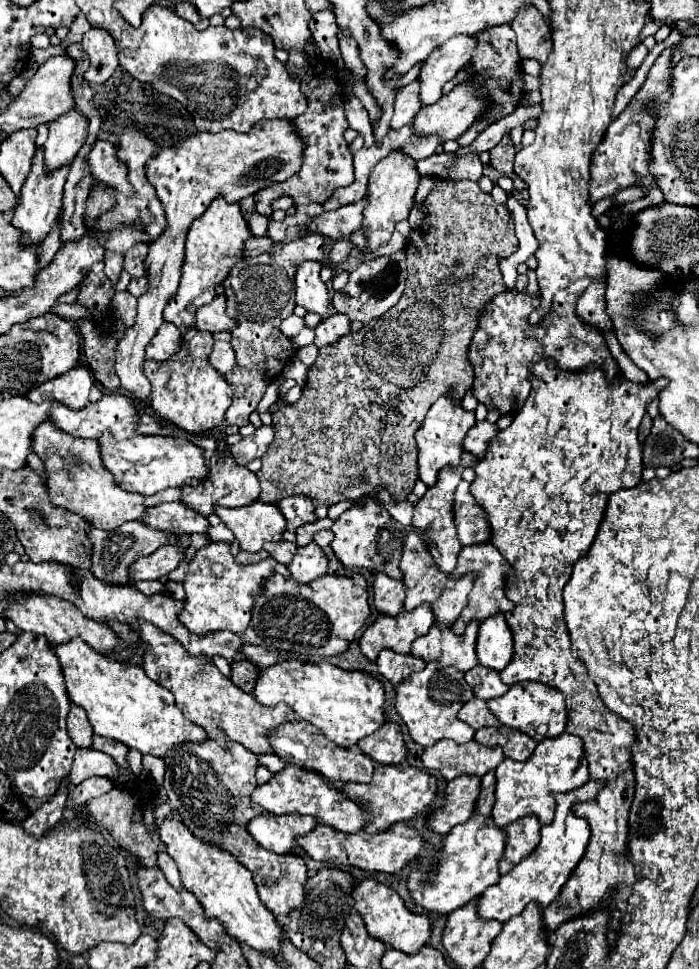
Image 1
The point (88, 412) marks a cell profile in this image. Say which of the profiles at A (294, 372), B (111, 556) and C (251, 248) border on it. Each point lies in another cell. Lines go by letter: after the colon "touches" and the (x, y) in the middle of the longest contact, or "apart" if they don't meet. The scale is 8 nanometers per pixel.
A: apart
B: apart
C: apart

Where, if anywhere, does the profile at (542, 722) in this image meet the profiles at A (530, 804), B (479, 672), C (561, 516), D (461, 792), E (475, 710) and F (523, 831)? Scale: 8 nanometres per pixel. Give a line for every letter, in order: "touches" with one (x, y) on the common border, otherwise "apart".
A: touches (551, 737)
B: touches (499, 696)
C: touches (554, 689)
D: apart
E: touches (492, 715)
F: apart

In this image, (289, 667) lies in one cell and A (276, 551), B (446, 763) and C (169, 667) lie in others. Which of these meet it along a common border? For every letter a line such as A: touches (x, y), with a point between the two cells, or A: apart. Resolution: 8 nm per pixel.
A: apart
B: apart
C: touches (275, 705)

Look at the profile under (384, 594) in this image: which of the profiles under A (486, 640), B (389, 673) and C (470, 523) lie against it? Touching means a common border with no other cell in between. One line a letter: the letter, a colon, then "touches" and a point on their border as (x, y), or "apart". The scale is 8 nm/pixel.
A: apart
B: apart
C: apart

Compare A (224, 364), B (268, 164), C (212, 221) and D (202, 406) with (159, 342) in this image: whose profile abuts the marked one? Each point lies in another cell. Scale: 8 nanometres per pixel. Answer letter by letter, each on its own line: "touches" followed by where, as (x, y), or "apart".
A: apart
B: touches (151, 339)
C: touches (175, 325)
D: touches (172, 356)

